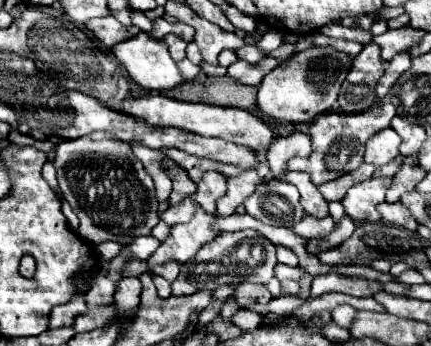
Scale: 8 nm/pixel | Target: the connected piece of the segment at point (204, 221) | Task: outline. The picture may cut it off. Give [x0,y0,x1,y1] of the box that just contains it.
[147,205,221,273]

